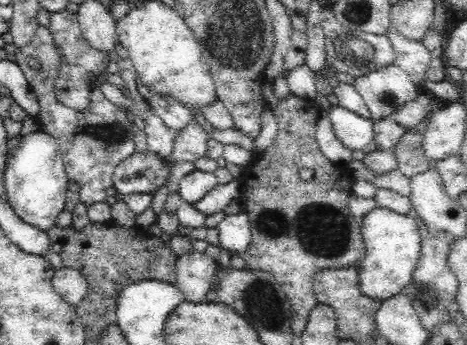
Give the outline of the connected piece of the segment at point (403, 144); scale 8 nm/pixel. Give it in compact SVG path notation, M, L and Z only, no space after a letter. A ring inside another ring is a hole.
M406 130L392 151L397 160L397 169L408 178L426 172L433 166L431 161L424 157L422 133L411 133L410 130Z

